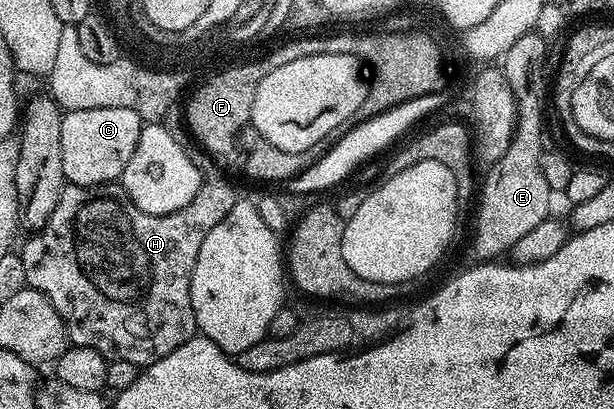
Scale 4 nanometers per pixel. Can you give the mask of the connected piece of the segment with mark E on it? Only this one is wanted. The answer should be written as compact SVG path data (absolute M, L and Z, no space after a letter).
M536 38L516 40L504 54L502 69L510 86L511 96L515 100L516 125L506 152L489 167L490 172L482 188L472 240L472 250L477 257L475 259L480 262L490 262L502 253L509 253L514 242L524 233L530 232L530 229L536 228L551 211L549 208L552 191L541 170L541 156L544 153L542 120L544 121L544 99L547 97L546 87L542 84L542 44Z

